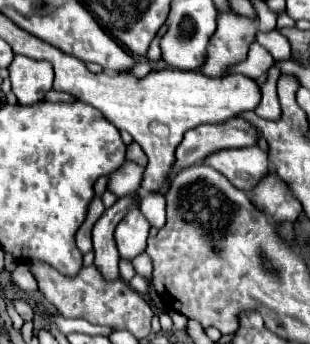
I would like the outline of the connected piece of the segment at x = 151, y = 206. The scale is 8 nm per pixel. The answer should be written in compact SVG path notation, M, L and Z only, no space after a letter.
M147 194L141 200L141 210L145 218L151 222L151 226L155 226L157 230L165 226L167 216L165 216L165 196L163 194Z

